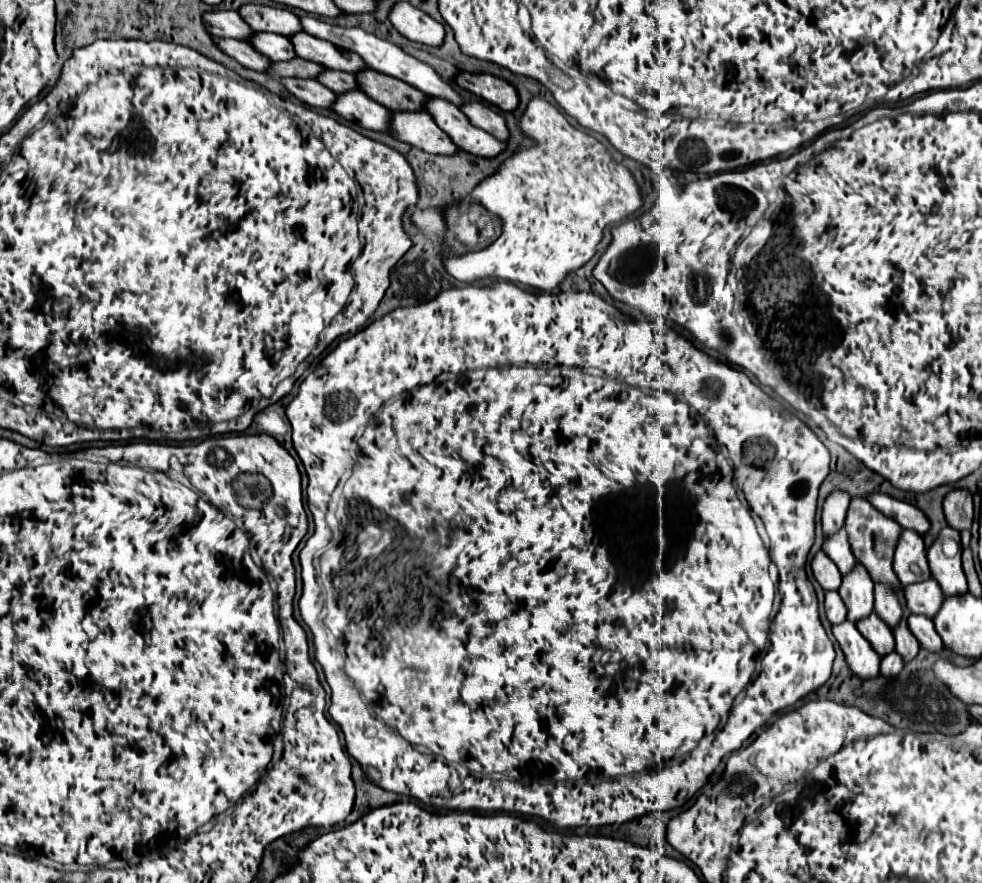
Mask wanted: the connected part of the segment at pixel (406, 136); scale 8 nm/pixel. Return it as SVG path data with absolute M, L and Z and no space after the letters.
M393 113L393 137L431 155L455 155L459 147L425 113Z

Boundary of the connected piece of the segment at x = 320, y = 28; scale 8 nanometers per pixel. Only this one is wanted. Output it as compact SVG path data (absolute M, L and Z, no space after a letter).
M311 15L301 17L301 23L303 23L303 29L305 29L309 35L313 35L313 37L317 37L317 39L325 39L325 41L341 47L341 49L347 49L347 51L357 53L371 69L375 69L375 71L379 71L379 73L385 73L385 75L391 75L391 77L395 77L395 79L401 79L401 81L417 87L419 91L423 91L423 93L429 95L429 97L447 99L449 103L453 103L453 105L457 105L457 107L463 105L463 99L459 97L459 93L457 93L445 79L441 79L439 73L437 73L433 67L429 67L427 63L423 63L423 61L419 61L419 59L415 59L415 57L411 57L411 55L407 55L401 47L393 45L391 41L379 39L379 37L375 37L375 35L363 31L363 29L337 27L337 25L319 21L319 19L311 17Z

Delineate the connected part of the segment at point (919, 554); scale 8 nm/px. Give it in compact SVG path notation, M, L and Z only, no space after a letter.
M909 529L901 533L897 549L895 549L893 569L903 585L919 583L931 577L923 537L919 533L909 531Z

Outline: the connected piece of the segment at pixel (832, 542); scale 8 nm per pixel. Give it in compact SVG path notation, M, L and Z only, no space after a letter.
M841 529L835 535L831 535L831 537L825 539L823 551L831 557L831 561L837 565L837 569L841 571L841 575L847 575L855 567L855 563L857 563L855 557L853 557L853 553L851 553L851 549L849 549L845 529Z

